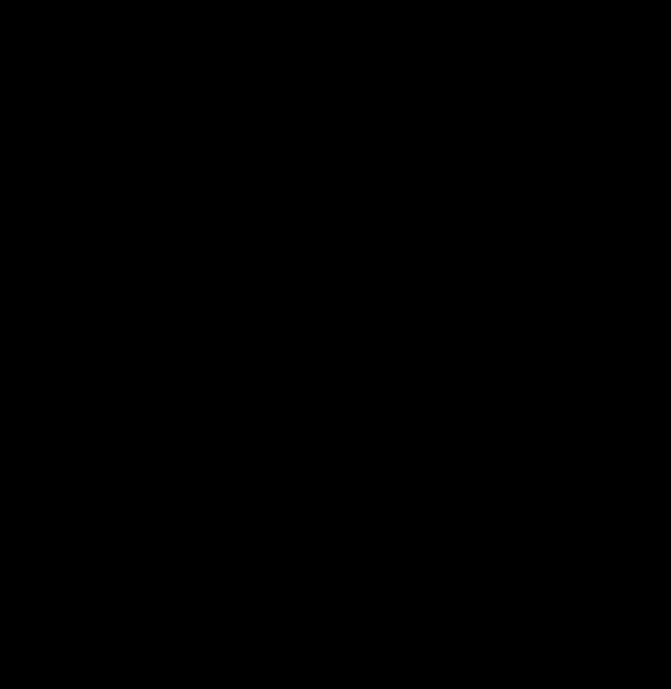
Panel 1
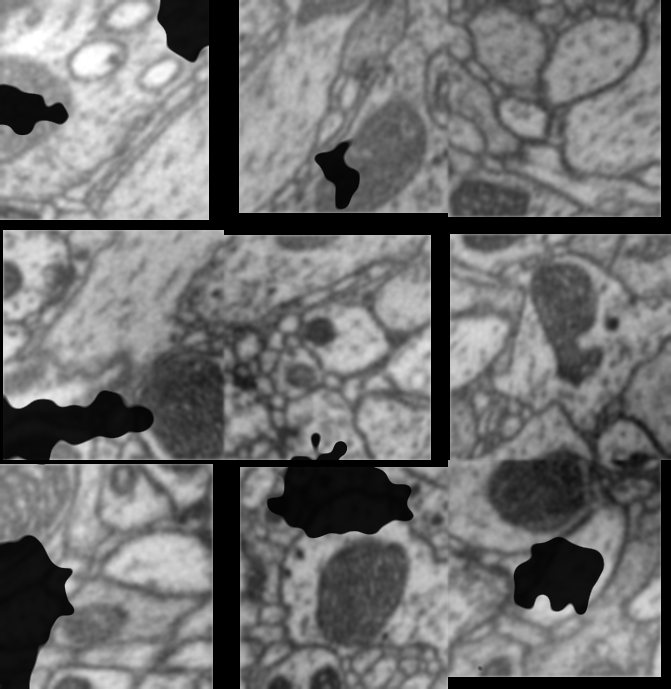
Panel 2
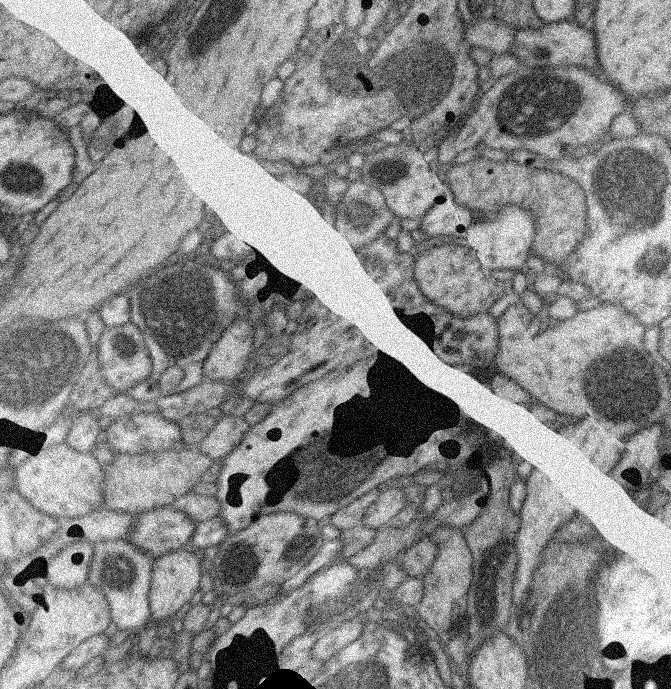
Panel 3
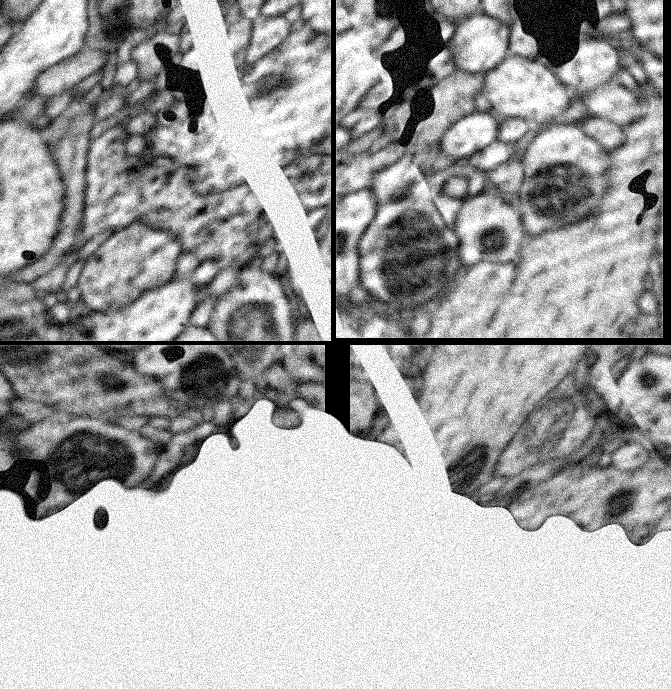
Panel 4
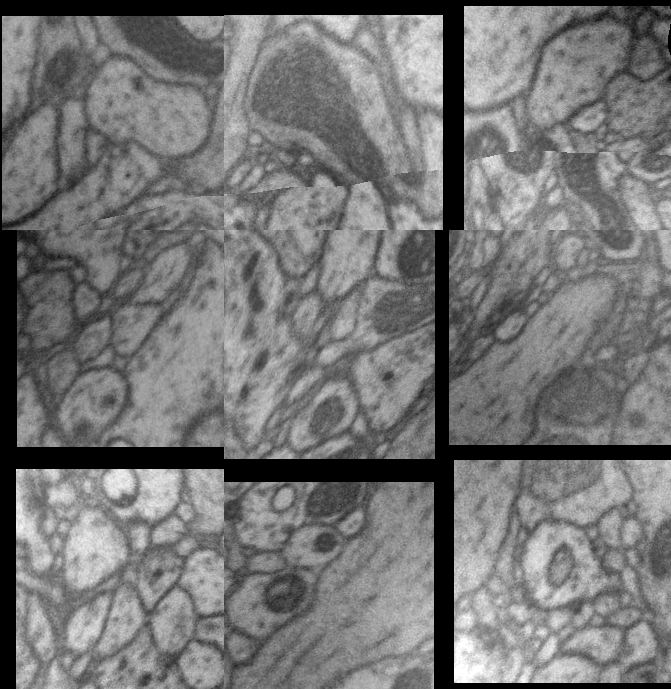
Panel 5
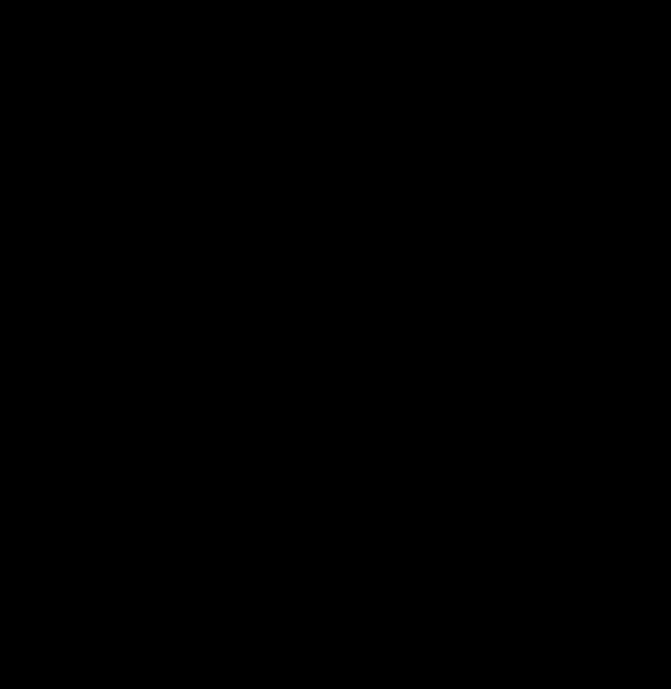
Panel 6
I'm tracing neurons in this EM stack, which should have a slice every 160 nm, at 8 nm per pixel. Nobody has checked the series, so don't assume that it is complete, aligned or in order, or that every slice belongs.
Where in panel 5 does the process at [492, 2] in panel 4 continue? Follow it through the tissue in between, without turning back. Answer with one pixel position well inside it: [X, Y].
[82, 628]

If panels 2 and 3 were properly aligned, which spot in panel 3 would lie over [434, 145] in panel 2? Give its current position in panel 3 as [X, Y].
[467, 69]

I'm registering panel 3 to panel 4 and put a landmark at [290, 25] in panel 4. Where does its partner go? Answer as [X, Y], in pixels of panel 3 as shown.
[324, 521]

